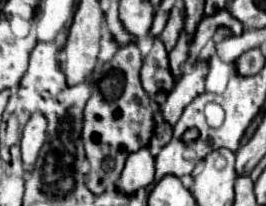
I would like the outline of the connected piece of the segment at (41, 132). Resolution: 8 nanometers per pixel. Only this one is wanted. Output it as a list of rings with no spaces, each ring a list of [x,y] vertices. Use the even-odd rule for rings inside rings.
[[[34,114],[22,132],[22,142],[20,142],[20,152],[22,152],[22,162],[26,166],[34,164],[38,158],[38,152],[46,140],[46,118],[42,114]]]

